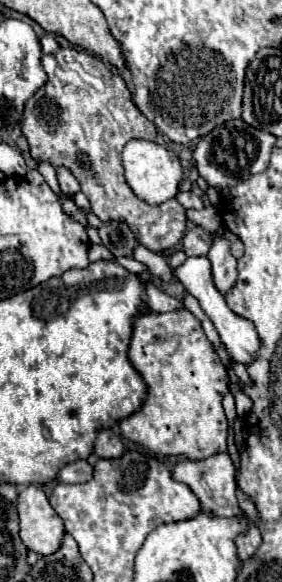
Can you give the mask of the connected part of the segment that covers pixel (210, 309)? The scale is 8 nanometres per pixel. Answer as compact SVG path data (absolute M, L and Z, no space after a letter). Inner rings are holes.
M201 255L201 257L187 257L185 263L175 269L175 275L177 275L177 279L183 283L183 287L185 287L193 297L197 297L197 301L201 303L205 315L213 321L213 325L215 325L215 329L217 329L217 333L219 333L223 345L227 347L231 359L235 359L235 361L239 361L239 363L249 363L249 361L253 361L255 355L257 355L257 349L259 349L257 331L255 331L255 327L253 327L251 321L247 321L247 319L235 315L235 313L227 307L223 295L215 289L213 277L211 277L211 263L209 263L209 259L207 259L205 255Z

